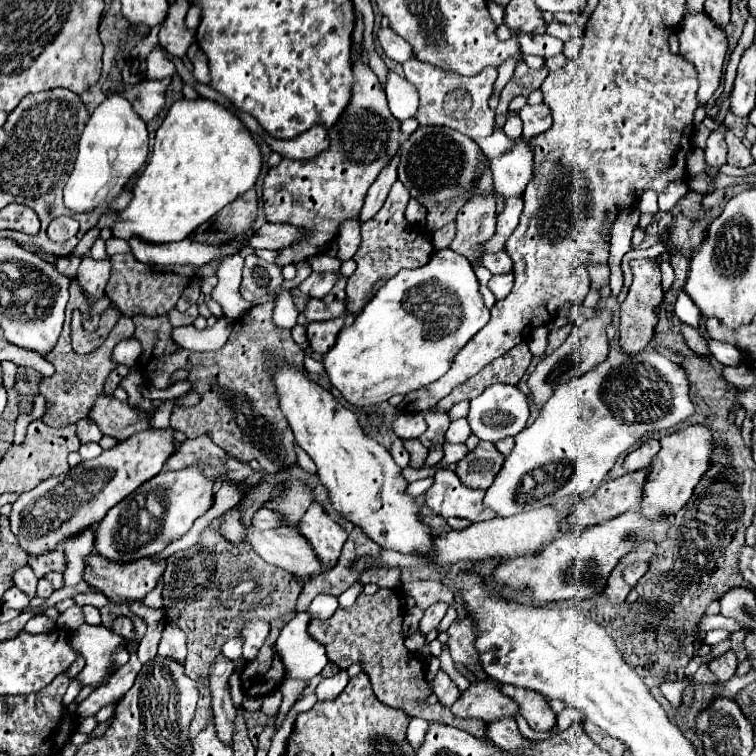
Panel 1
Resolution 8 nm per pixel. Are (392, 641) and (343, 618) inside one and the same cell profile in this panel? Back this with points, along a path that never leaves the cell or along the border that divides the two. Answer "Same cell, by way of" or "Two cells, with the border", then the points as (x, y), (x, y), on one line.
Same cell, by way of (379, 635), (360, 617)

